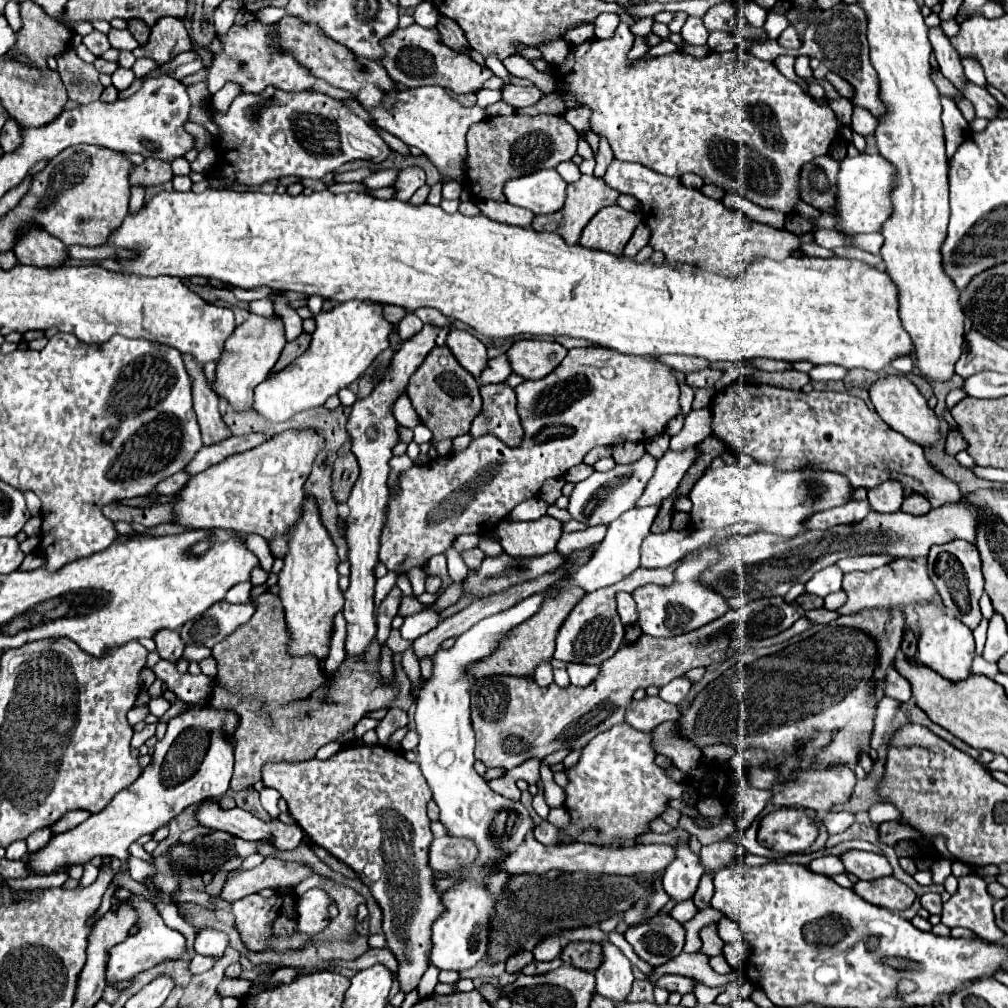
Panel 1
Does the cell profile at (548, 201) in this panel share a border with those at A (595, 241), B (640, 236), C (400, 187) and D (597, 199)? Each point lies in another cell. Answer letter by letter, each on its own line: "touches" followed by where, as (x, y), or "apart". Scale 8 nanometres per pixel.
A: apart
B: apart
C: apart
D: touches (560, 208)

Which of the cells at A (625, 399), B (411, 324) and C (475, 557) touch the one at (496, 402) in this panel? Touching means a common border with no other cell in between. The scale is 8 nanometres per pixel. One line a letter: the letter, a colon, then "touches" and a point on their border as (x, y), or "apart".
A: touches (501, 439)
B: apart
C: apart

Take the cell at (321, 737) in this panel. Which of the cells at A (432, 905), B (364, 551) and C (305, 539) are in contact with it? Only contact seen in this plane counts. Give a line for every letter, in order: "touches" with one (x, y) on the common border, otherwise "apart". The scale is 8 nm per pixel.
A: touches (281, 761)
B: touches (354, 658)
C: touches (287, 633)

